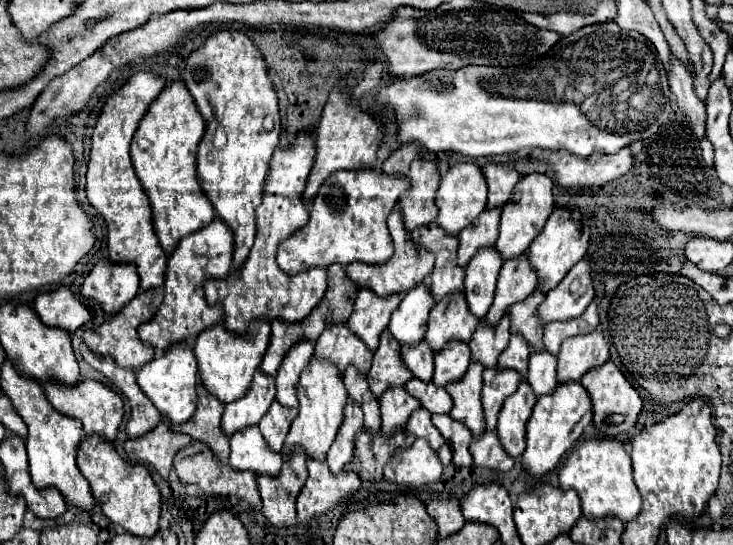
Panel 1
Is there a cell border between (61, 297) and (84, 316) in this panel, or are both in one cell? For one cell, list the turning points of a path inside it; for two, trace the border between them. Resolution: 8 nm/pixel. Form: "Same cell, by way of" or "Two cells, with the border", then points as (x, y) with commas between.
Same cell, by way of (73, 305)

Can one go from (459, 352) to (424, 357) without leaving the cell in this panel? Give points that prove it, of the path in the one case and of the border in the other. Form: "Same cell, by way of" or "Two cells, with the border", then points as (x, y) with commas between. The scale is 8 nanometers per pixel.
Two cells, with the border (432, 381), (435, 370), (435, 353)

